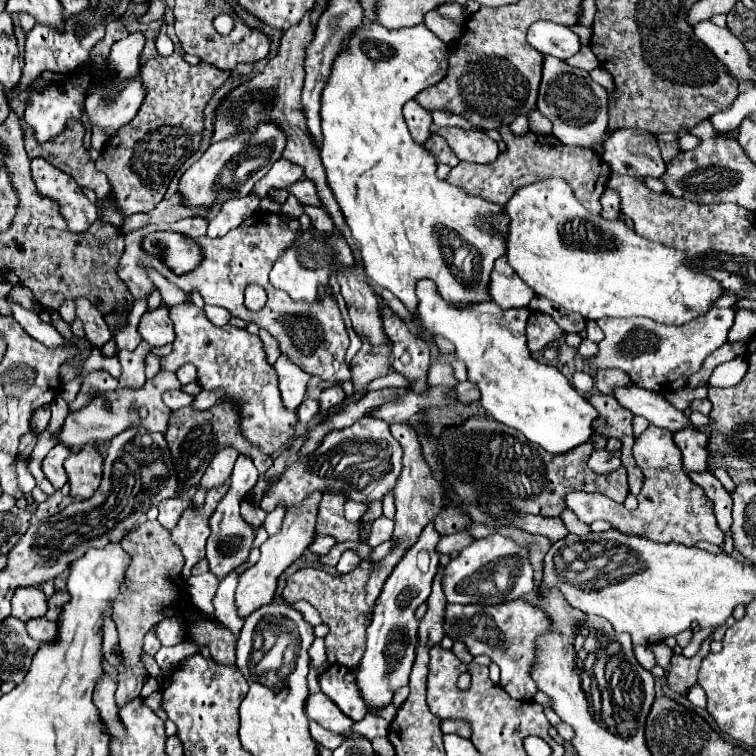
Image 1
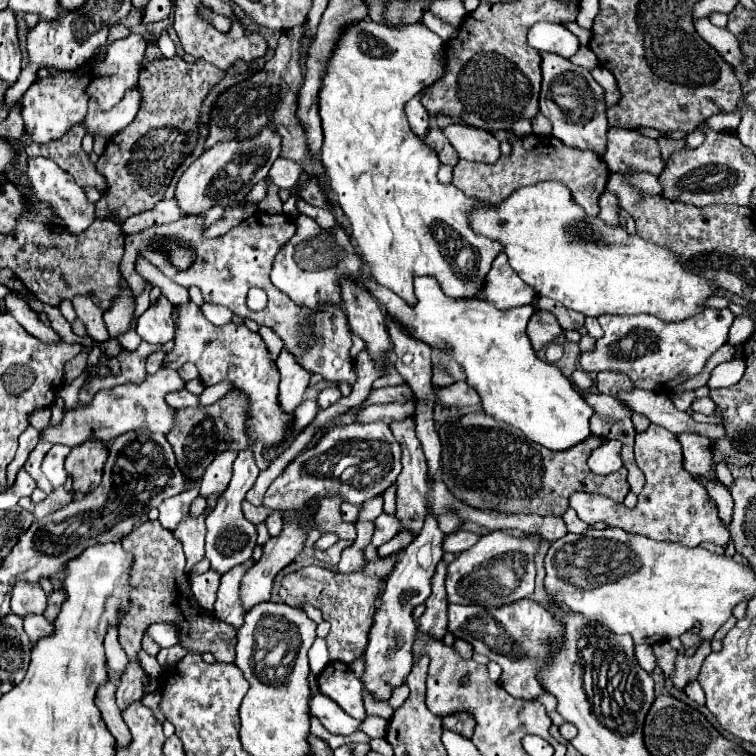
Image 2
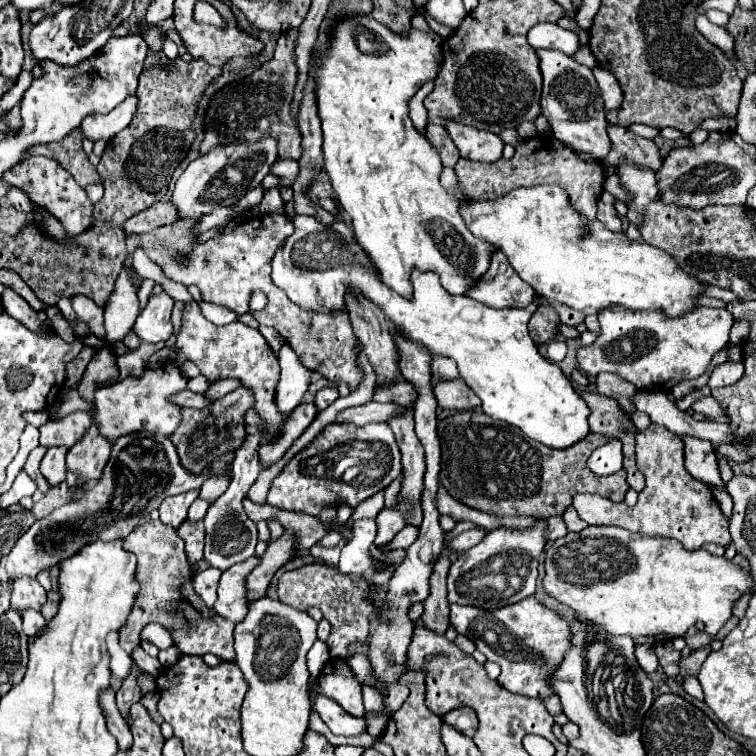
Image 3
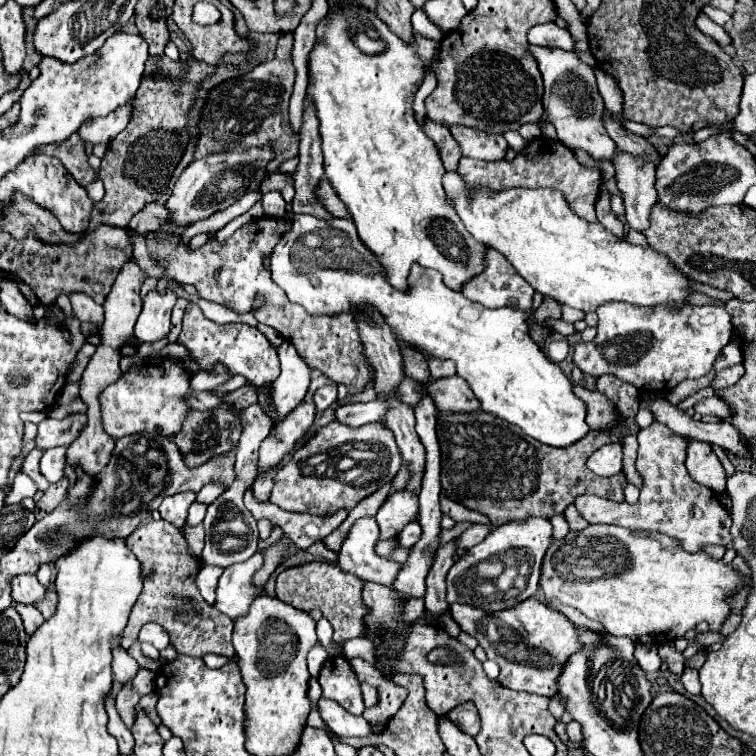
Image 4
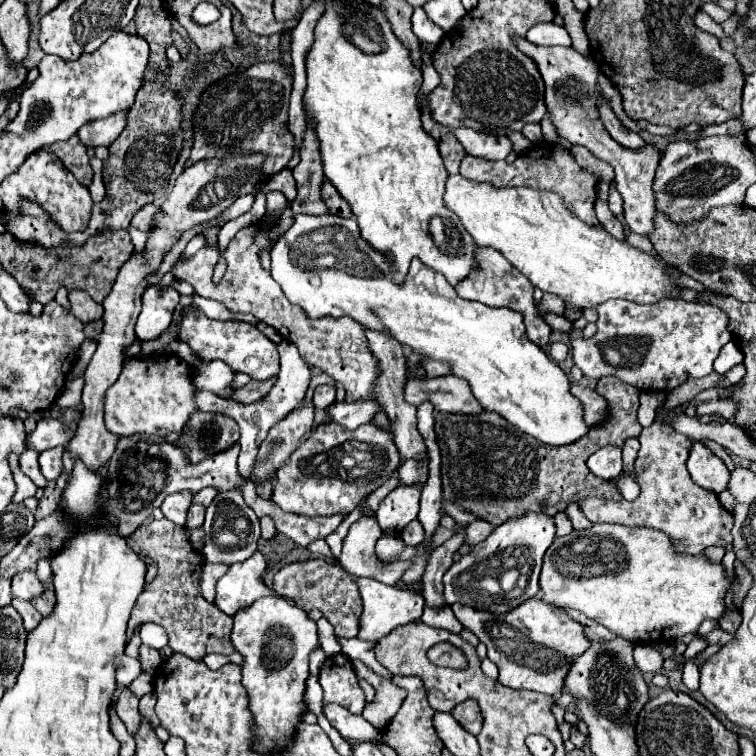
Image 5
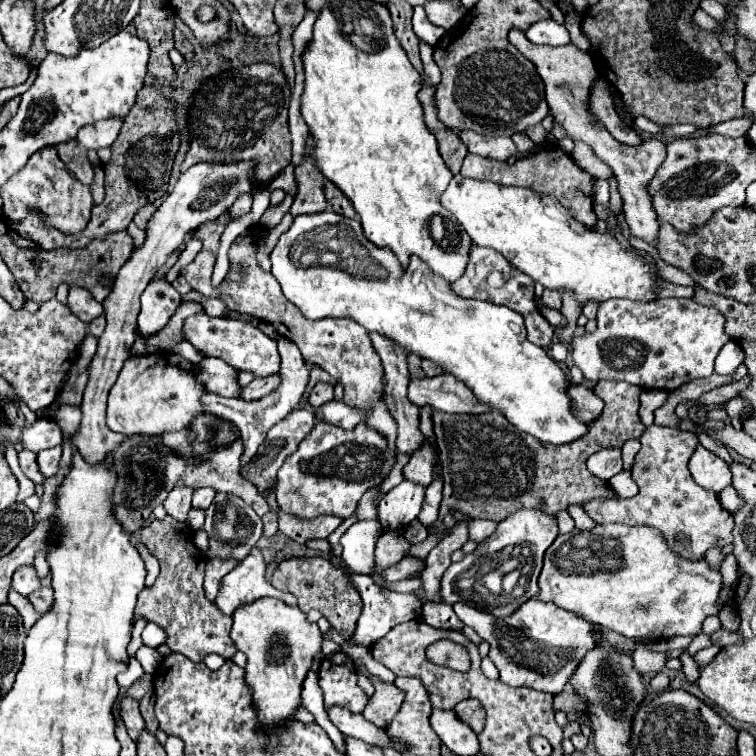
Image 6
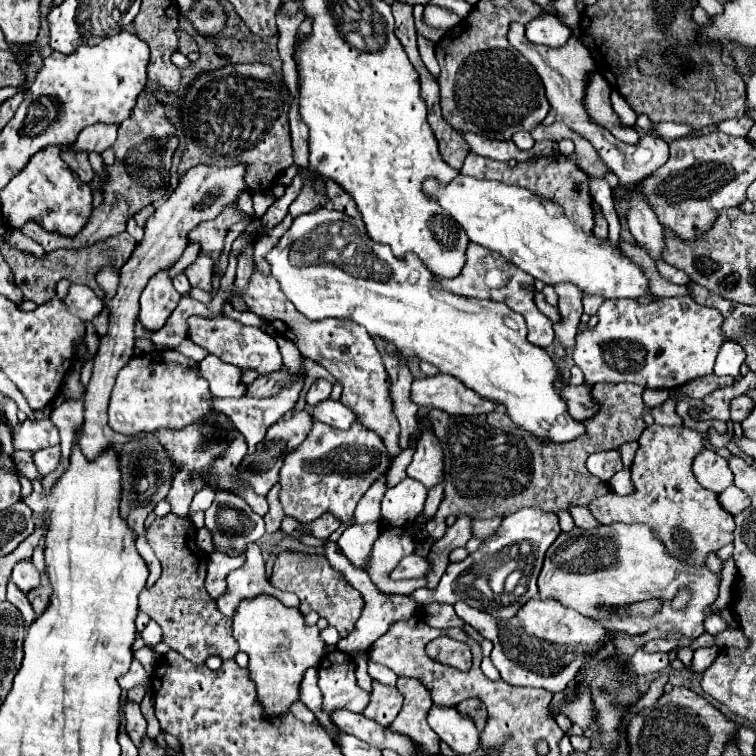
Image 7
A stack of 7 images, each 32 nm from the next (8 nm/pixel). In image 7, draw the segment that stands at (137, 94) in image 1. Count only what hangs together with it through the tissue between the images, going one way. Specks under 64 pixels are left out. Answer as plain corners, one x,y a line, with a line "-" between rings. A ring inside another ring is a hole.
96,124
86,128
84,132
80,132
76,144
72,144
74,152
104,152
108,148
112,148
112,144
116,142
116,130
118,126
104,126
104,124

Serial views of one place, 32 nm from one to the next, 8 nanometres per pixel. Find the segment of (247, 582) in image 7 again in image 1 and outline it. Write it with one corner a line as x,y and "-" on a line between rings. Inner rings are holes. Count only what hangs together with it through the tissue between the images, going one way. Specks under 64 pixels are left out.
234,570
218,586
218,592
214,596
214,616
216,620
224,622
234,636
238,636
244,620
238,616
238,606
236,606
236,586
238,586
240,574

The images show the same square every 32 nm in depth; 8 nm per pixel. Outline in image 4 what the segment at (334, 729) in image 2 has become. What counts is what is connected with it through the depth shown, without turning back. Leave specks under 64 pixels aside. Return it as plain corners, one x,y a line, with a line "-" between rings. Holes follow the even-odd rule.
320,698
320,716
322,716
322,720
328,722
330,730
342,738
346,738
346,736
356,736
356,738
372,736
372,726
362,716
350,714
348,710
340,708
340,704
336,704
332,700

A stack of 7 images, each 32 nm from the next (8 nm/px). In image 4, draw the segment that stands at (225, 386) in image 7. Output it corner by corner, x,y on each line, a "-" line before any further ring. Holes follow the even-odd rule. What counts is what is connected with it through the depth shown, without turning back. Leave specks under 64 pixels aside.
216,364
212,370
198,370
192,378
190,384
194,390
218,390
222,384
226,384
232,378
232,374
222,368
222,364

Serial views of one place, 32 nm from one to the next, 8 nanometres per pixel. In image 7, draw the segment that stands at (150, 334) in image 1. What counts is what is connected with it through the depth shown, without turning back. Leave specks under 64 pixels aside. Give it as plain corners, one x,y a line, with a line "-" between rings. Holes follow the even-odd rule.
168,270
156,272
148,280
140,296
140,322
150,330
160,330
166,324
172,310
176,308
178,300
180,294
172,286
172,278

